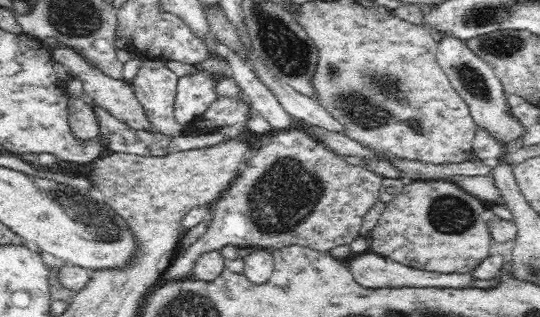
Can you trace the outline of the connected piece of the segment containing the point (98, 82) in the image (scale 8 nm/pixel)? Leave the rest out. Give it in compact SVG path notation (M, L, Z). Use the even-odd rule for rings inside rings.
M58 44L50 47L50 54L57 63L67 67L73 78L81 80L84 92L93 99L92 107L101 107L109 115L113 115L117 120L129 125L132 129L150 130L151 123L148 121L144 108L140 105L140 101L137 100L131 85L127 85L126 81L111 78L103 74L99 68L91 67L90 62L73 48Z

